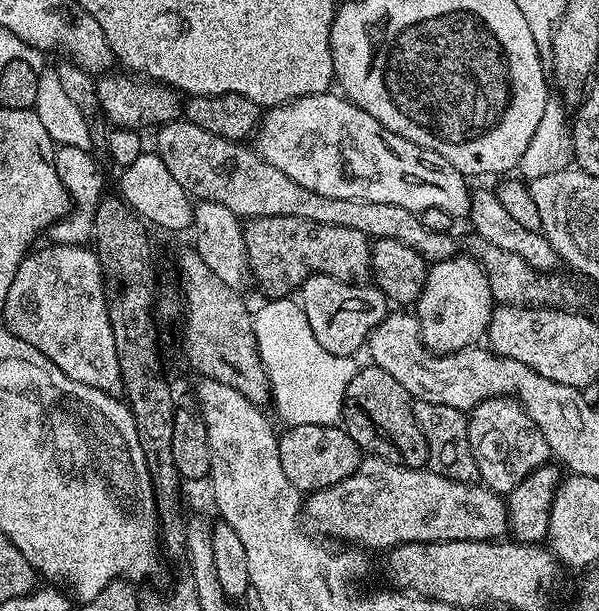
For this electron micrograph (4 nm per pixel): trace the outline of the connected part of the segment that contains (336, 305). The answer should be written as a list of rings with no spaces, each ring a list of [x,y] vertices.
[[[320,273],[313,274],[308,281],[303,282],[297,297],[305,311],[305,319],[309,319],[309,327],[313,327],[313,335],[317,335],[317,343],[321,343],[325,351],[342,357],[358,354],[358,349],[368,344],[371,332],[386,319],[389,312],[387,297],[374,284],[345,285]]]

